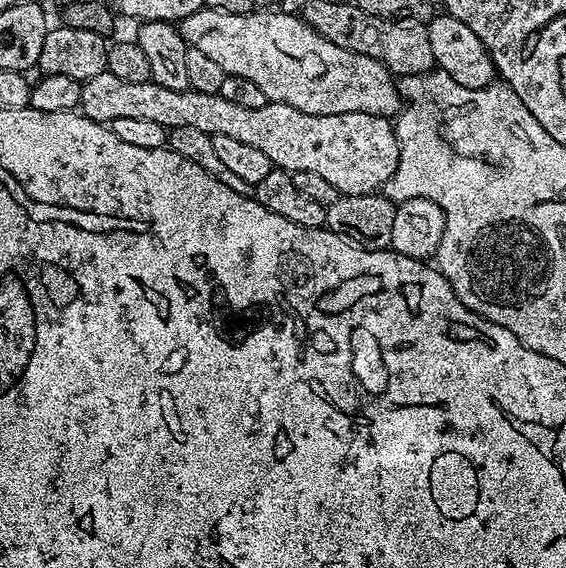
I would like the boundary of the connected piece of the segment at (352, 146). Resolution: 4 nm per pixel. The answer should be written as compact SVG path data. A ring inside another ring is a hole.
M109 72L93 75L93 79L82 82L78 112L104 123L113 119L150 119L152 123L161 123L169 131L177 127L197 127L197 131L205 131L211 135L229 135L232 139L263 152L274 168L286 169L290 174L297 171L317 171L317 175L333 183L333 187L337 187L341 195L365 195L382 190L393 171L397 171L399 162L399 140L395 134L395 126L385 117L364 113L309 115L297 111L297 107L289 107L276 101L268 101L265 107L240 107L238 103L229 103L229 99L221 99L219 92L202 93L190 87L170 89L161 87L153 80L125 83L125 79L117 79L117 75Z

